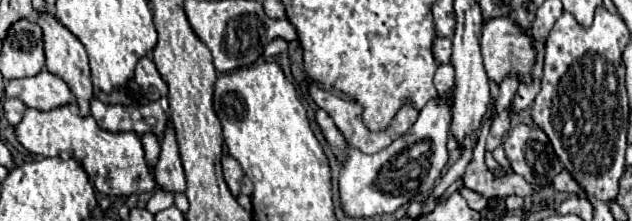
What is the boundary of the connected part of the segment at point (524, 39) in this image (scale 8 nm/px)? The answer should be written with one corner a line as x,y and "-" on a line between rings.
497,17
489,19
483,25
483,35
481,35
481,53
483,53
483,63
489,79
495,83
501,83
505,75
513,73
521,81
531,81
531,67
535,61
535,51
531,47
531,37
517,29
517,25
509,17

